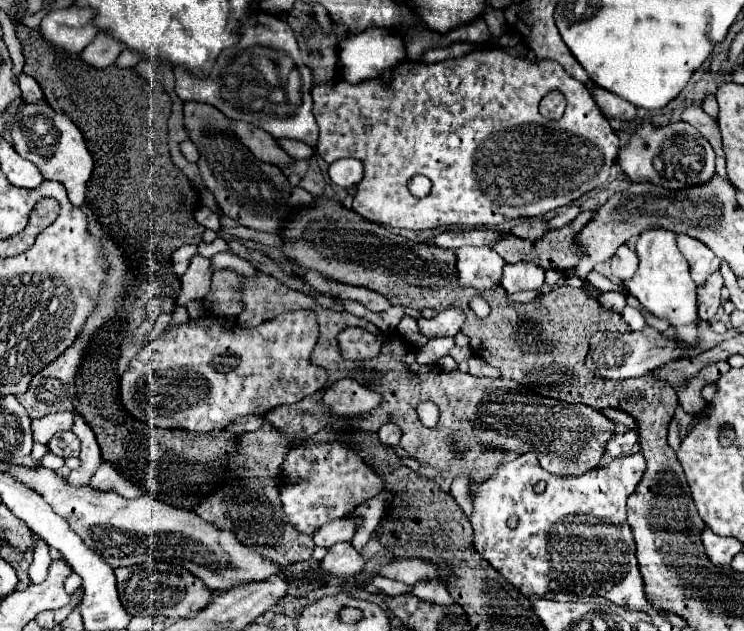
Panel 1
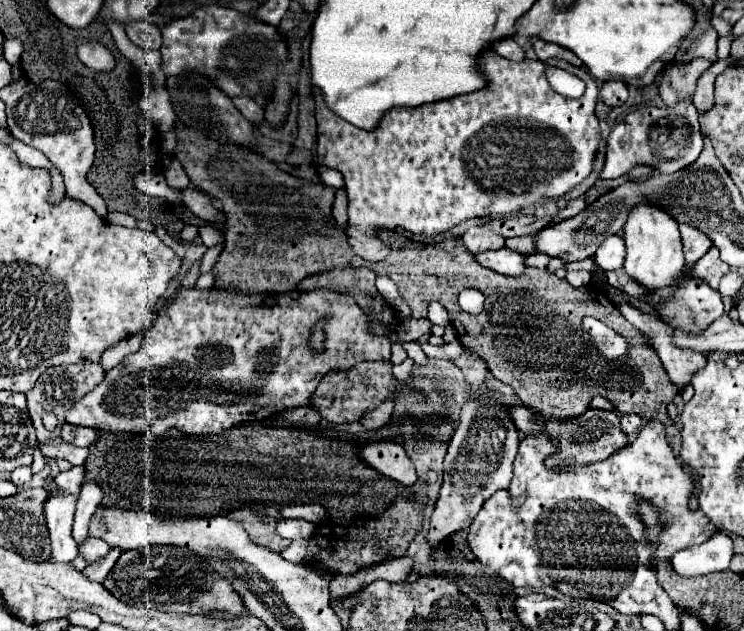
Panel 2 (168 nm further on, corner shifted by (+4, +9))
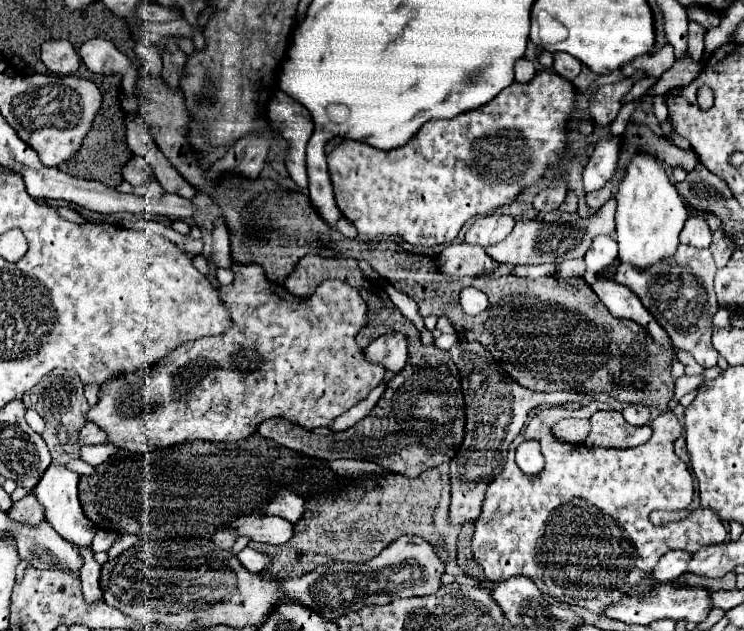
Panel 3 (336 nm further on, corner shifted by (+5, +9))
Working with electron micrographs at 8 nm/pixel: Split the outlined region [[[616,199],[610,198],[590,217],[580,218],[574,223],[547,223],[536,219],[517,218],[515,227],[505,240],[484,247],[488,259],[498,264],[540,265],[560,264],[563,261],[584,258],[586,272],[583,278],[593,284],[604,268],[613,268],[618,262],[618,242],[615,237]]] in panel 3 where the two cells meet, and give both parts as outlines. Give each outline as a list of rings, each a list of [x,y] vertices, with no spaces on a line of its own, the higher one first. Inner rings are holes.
[[[610,198],[596,213],[588,218],[581,217],[574,223],[553,222],[546,224],[546,222],[536,219],[517,218],[515,227],[509,236],[505,240],[500,240],[498,244],[484,247],[484,253],[487,254],[488,259],[498,264],[510,265],[560,264],[572,258],[584,258],[595,236],[615,236],[615,211],[616,199]]]
[[[612,235],[595,236],[591,247],[585,253],[586,272],[583,278],[587,284],[593,284],[604,268],[613,268],[618,262],[618,242]]]

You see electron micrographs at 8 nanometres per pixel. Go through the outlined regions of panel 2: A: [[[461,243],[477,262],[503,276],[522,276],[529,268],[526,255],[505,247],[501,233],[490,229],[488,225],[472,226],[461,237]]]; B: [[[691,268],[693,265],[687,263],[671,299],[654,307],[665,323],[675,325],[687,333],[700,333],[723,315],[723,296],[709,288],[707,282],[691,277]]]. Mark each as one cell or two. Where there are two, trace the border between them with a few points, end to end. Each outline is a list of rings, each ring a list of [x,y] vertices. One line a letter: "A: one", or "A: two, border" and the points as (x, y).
A: two, border (505, 247), (493, 248), (475, 256)
B: one

